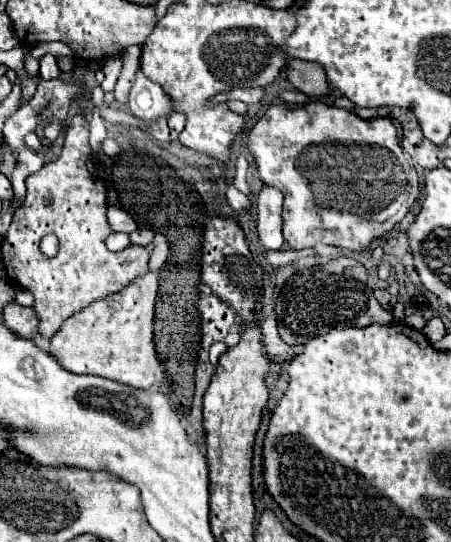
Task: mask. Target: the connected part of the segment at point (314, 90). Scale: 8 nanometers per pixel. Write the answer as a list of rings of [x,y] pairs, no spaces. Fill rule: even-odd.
[[[289,59],[287,61],[287,79],[293,87],[303,91],[307,97],[321,97],[331,91],[325,69],[319,63]]]

